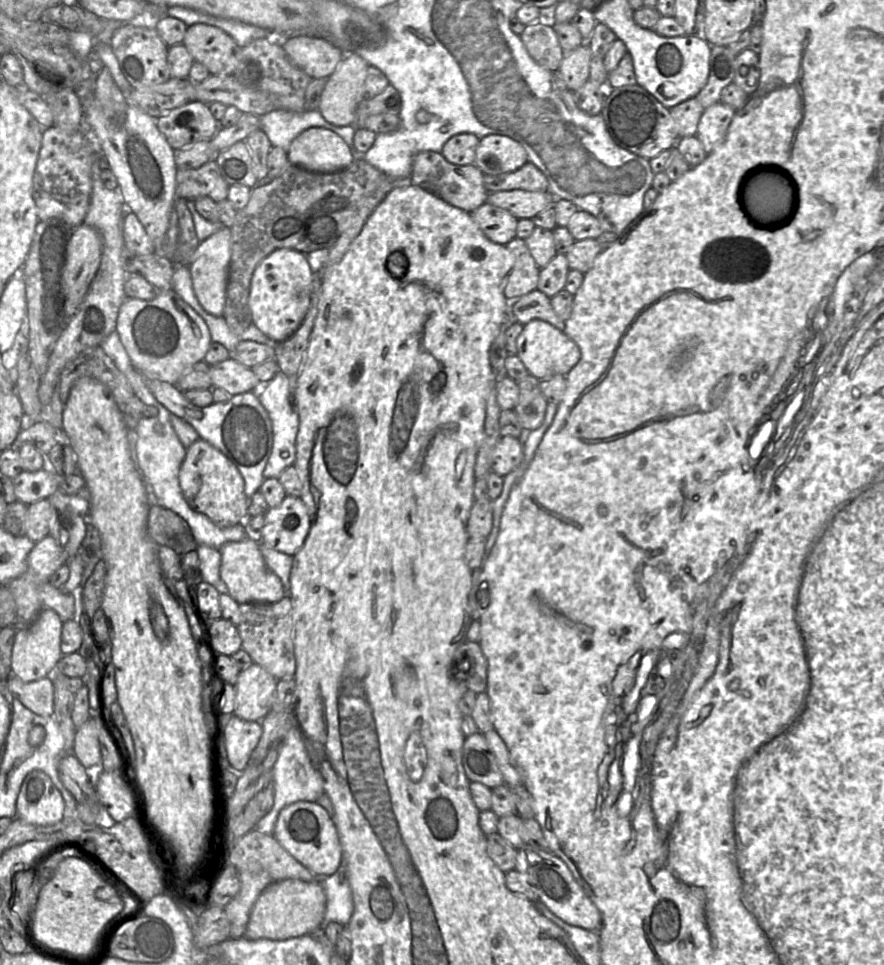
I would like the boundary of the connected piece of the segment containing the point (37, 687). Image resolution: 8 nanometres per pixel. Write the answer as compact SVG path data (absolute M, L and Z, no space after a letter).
M15 675L6 683L9 698L17 698L26 708L42 717L53 716L54 690L51 677L24 682Z

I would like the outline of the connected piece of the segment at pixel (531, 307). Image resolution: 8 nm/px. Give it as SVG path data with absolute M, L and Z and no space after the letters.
M539 289L513 300L511 302L511 312L514 319L522 325L539 319L550 323L560 331L565 330L565 321L555 313L551 298Z

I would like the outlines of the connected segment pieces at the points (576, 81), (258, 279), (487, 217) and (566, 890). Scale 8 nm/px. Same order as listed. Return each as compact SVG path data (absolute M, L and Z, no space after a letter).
M587 42L565 53L556 74L571 92L578 90L588 81L591 59L592 52Z
M288 248L273 251L258 263L252 275L248 298L252 323L273 342L290 337L310 307L313 280L306 254Z
M485 203L471 213L474 221L491 241L507 245L517 237L517 219L508 210Z
M525 845L517 849L515 870L526 876L539 900L563 922L586 930L599 931L602 915L583 888L574 879L565 862L551 852Z

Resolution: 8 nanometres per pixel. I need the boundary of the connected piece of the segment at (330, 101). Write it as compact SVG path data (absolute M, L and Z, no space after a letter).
M352 52L328 77L317 109L327 122L336 126L354 124L356 109L364 99L368 66L357 52Z

